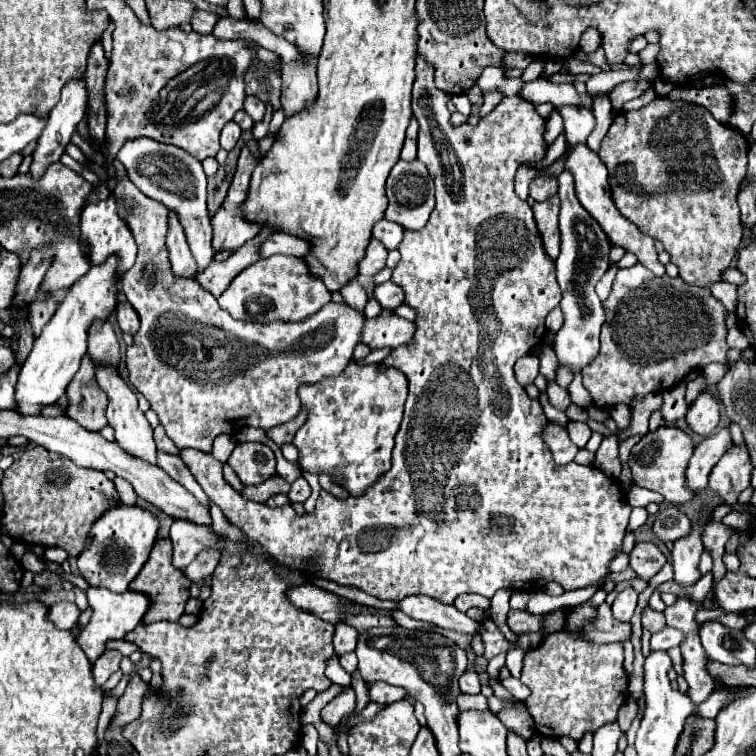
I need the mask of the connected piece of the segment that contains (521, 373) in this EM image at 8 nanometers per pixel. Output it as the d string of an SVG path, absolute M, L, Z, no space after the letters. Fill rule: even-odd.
M524 355L524 357L520 357L520 361L516 361L516 365L514 365L514 373L516 373L518 383L520 383L520 385L532 383L534 377L538 375L538 365L540 365L540 361L538 361L538 357L534 357L534 355Z

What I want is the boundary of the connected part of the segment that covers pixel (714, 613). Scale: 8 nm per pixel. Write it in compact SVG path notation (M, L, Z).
M721 607L713 610L706 610L702 608L697 612L695 620L698 624L702 624L705 621L718 618L724 614L726 614L726 612Z

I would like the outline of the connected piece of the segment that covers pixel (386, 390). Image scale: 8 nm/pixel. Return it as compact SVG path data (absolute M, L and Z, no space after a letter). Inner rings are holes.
M348 363L346 369L338 377L326 377L314 385L304 385L298 389L302 399L302 407L308 411L306 423L298 429L294 437L294 445L300 451L300 467L308 473L330 475L336 483L340 483L348 493L360 495L372 483L378 481L390 469L390 455L394 449L394 435L402 421L404 401L408 395L408 381L396 369L378 371L376 365L356 365Z

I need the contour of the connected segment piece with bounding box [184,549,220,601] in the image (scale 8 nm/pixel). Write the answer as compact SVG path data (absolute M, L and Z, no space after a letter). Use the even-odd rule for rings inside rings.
M204 549L202 553L198 553L198 557L184 569L184 575L196 583L200 587L200 601L206 601L208 599L208 593L210 593L210 585L204 583L204 579L208 575L212 575L214 567L218 565L218 559L220 559L220 551L216 549Z

